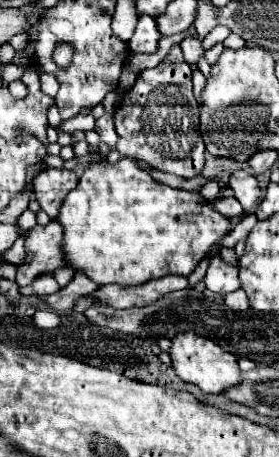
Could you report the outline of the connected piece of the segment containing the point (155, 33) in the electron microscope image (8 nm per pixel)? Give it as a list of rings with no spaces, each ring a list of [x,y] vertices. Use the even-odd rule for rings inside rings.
[[[139,16],[139,22],[137,22],[137,28],[135,28],[135,34],[132,35],[128,41],[130,52],[132,53],[154,53],[157,48],[157,42],[159,42],[159,30],[157,30],[157,24],[151,16]]]

